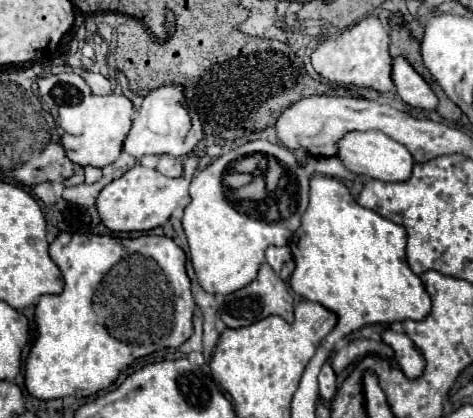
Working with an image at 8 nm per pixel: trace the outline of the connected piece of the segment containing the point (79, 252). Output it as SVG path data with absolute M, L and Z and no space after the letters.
M61 232L51 244L49 244L49 254L53 262L59 266L65 286L59 296L41 296L39 304L35 308L35 322L37 322L37 340L31 346L31 352L25 362L25 388L31 396L41 398L41 400L51 400L51 398L65 398L65 396L75 396L75 398L85 398L91 396L99 390L109 388L119 372L129 366L135 358L153 354L155 350L163 348L177 348L181 346L191 334L193 334L193 310L195 310L195 300L191 294L191 282L185 272L185 252L181 246L177 246L171 238L167 236L155 236L155 234L141 234L137 238L113 238L113 236L97 236L97 234L71 234L71 232Z

